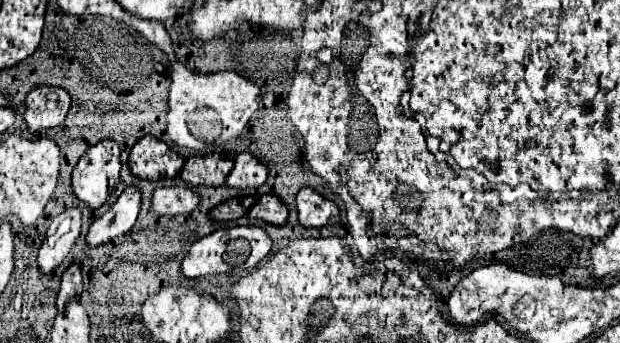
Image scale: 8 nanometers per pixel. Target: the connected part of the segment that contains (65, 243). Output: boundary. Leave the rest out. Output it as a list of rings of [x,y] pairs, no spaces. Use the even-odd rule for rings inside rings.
[[[70,209],[68,211],[70,217],[72,217],[72,225],[70,225],[70,231],[60,235],[56,239],[54,245],[48,245],[48,241],[42,243],[40,251],[38,251],[38,265],[40,265],[40,271],[42,273],[52,273],[62,261],[64,257],[68,255],[68,251],[72,249],[72,245],[76,243],[78,235],[80,235],[80,225],[82,225],[82,211],[80,209]]]

